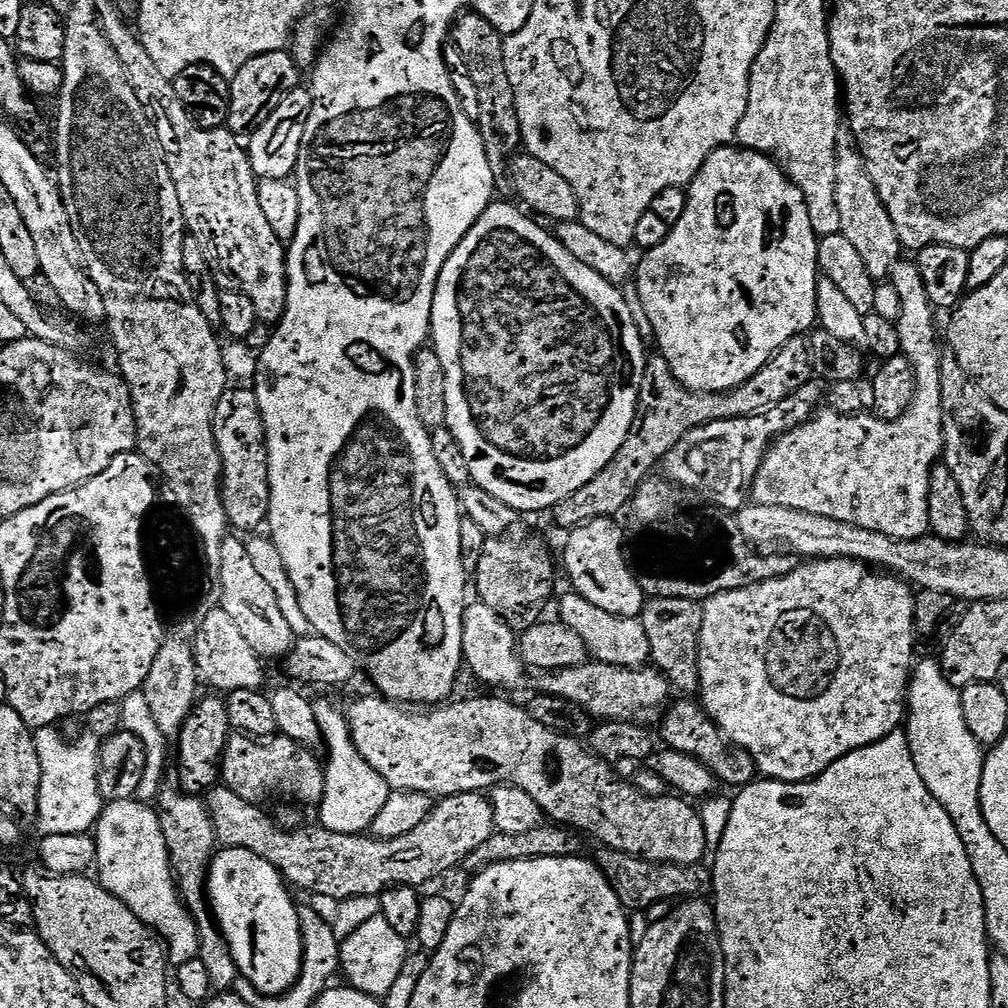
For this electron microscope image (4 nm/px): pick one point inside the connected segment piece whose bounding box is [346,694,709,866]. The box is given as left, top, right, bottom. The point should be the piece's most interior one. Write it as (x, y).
(476, 745)

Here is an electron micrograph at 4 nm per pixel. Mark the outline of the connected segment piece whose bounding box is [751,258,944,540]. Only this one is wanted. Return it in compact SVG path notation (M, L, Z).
M901 259L894 266L890 277L890 285L896 291L900 299L900 317L896 320L896 336L900 339L899 351L912 361L912 369L916 375L916 393L912 399L912 405L897 420L878 420L875 415L865 414L863 416L843 416L834 414L827 410L812 416L810 420L790 430L784 436L780 436L772 444L761 462L757 476L753 480L751 488L751 499L762 506L786 506L790 510L798 510L806 514L822 514L822 518L838 518L838 522L850 522L854 526L862 526L866 530L878 530L878 534L886 534L895 540L918 540L922 536L929 535L928 526L928 495L930 494L930 482L932 481L932 470L937 467L944 450L944 423L942 422L942 378L940 377L940 354L942 351L942 336L936 333L937 309L932 307L932 302L926 292L926 282L922 280L920 267L911 259Z

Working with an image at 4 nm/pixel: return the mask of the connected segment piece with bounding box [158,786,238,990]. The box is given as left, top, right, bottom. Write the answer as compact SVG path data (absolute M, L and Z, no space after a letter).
M176 786L168 787L161 787L158 797L160 832L164 835L161 836L162 842L168 847L168 853L172 859L172 870L178 881L180 898L196 920L196 929L200 931L198 959L205 963L213 989L228 990L238 980L236 962L227 938L220 932L210 911L210 901L206 895L208 865L211 864L212 857L218 848L216 831L208 813L207 803L199 795L189 794Z

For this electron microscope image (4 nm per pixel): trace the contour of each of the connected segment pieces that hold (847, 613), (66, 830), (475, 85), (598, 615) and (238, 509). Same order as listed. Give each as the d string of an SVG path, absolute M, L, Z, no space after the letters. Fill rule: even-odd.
M813 560L801 563L785 576L746 586L742 590L718 594L703 601L703 605L699 699L704 711L723 729L729 740L752 755L761 777L781 780L787 784L802 784L805 780L814 780L846 754L886 738L905 723L908 682L914 667L912 647L918 643L918 637L914 622L916 598L913 589L899 576L881 574L858 560Z
M55 727L35 729L38 762L42 770L38 798L38 828L44 836L82 835L95 829L106 803L98 786L101 737L67 740Z
M477 12L463 13L451 25L452 40L468 67L468 76L472 79L472 88L476 91L476 104L480 107L478 127L480 137L486 146L486 154L490 158L490 166L496 170L500 163L517 155L522 148L522 130L518 122L518 110L514 102L514 90L510 86L510 74L506 74L506 58L504 57L505 37L486 18Z
M570 594L561 602L559 619L582 638L589 653L601 664L642 668L651 661L650 638L646 636L644 625L639 619L615 617L614 614L598 609L586 598L577 594Z
M251 387L225 388L214 410L212 429L220 451L224 505L229 525L240 534L255 533L255 528L265 527L270 510L268 443L264 437L264 419L255 391Z

